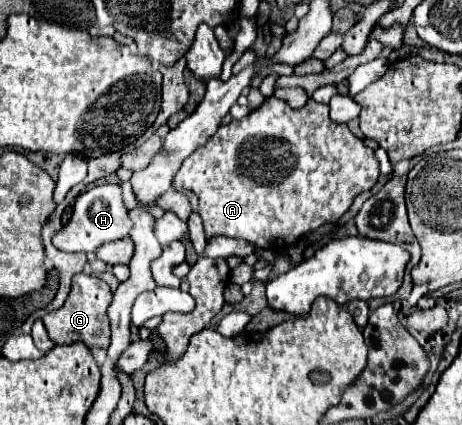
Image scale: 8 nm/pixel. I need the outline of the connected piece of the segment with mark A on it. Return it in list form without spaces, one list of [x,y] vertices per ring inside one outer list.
[[[275,96],[266,98],[260,108],[248,113],[244,119],[240,121],[230,121],[228,125],[224,125],[222,129],[218,129],[208,141],[206,145],[202,145],[200,149],[196,149],[196,153],[192,153],[192,157],[188,157],[178,175],[174,177],[174,187],[176,189],[190,189],[192,193],[196,193],[198,197],[198,203],[200,203],[200,217],[204,221],[204,231],[206,231],[206,241],[212,241],[214,237],[240,237],[244,241],[250,241],[254,247],[260,247],[260,249],[274,249],[274,251],[280,251],[280,249],[286,249],[290,247],[292,243],[296,243],[302,235],[322,227],[324,223],[336,223],[352,205],[354,197],[362,191],[370,191],[376,181],[380,177],[380,169],[378,169],[378,161],[374,157],[374,149],[366,147],[364,141],[360,141],[358,137],[354,137],[350,133],[350,129],[346,125],[338,125],[334,121],[330,121],[328,117],[328,105],[322,105],[322,103],[316,103],[316,101],[308,101],[302,109],[292,109],[288,107],[286,103]]]

